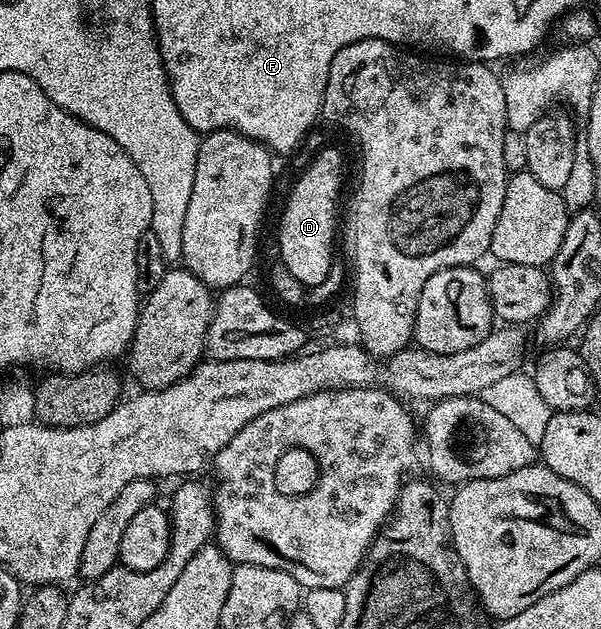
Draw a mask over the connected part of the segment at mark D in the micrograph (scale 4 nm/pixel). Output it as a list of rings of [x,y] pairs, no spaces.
[[[326,147],[294,183],[282,220],[278,223],[277,258],[303,287],[315,287],[328,277],[334,259],[334,226],[339,226],[338,194],[342,191],[342,155],[334,147]]]

